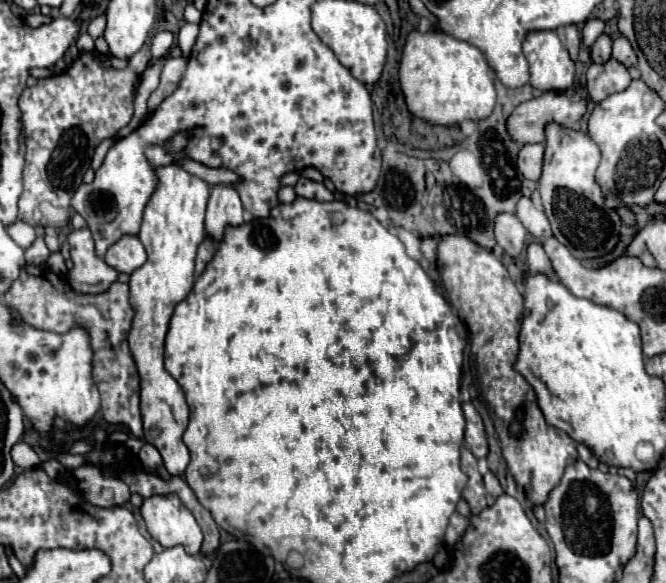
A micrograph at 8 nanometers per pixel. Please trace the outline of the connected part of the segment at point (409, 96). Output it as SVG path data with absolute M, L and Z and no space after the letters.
M411 32L407 36L399 82L409 112L433 126L459 126L463 120L485 120L495 106L495 86L487 60L479 48L439 32Z

